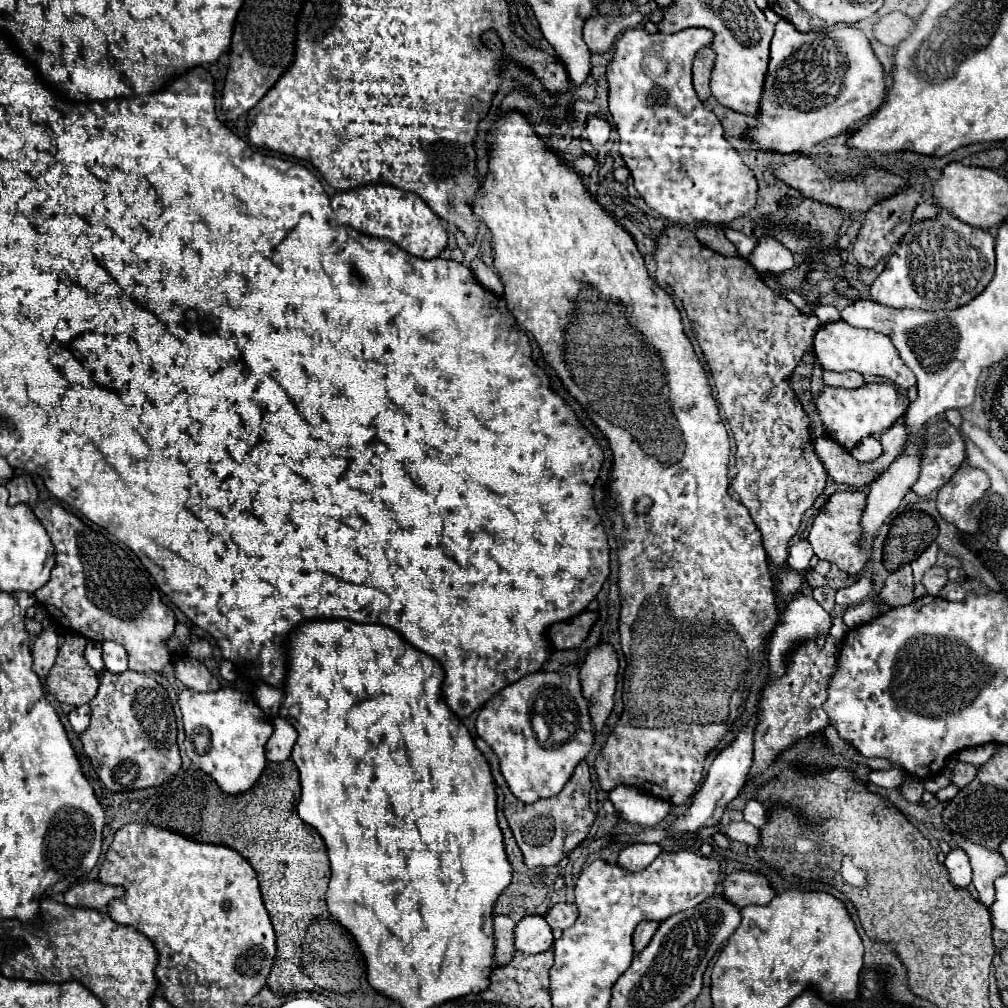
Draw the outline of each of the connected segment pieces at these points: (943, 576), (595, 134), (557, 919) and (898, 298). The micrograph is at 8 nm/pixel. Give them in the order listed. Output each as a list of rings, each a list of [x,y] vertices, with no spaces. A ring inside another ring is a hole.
[[[934,566],[930,568],[924,578],[922,578],[922,584],[926,586],[926,592],[932,594],[932,596],[938,596],[938,592],[942,590],[942,586],[948,582],[948,570],[946,568],[940,568],[940,566]]]
[[[588,116],[588,128],[586,136],[592,146],[604,146],[610,138],[610,124],[604,118],[598,116]]]
[[[554,904],[544,920],[548,922],[550,928],[570,928],[578,916],[576,904]]]
[[[938,214],[930,220],[912,224],[908,234],[900,240],[898,250],[888,258],[884,272],[870,286],[870,300],[892,308],[918,310],[954,310],[976,298],[994,278],[994,238],[980,228],[968,226],[950,214]]]

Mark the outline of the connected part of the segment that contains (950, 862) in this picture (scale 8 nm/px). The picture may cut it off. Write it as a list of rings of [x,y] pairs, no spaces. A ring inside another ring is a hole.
[[[952,850],[946,856],[946,868],[950,872],[950,882],[958,888],[966,888],[972,880],[972,868],[970,868],[970,860],[966,856],[964,850]]]

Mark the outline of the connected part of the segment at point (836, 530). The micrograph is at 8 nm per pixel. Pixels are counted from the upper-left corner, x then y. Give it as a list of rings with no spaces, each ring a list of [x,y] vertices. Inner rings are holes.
[[[860,490],[854,492],[836,492],[826,502],[824,510],[814,518],[810,528],[808,542],[812,544],[816,556],[830,564],[836,564],[840,570],[848,574],[858,574],[865,566],[869,556],[862,550],[860,544],[860,514],[866,506],[866,494]]]

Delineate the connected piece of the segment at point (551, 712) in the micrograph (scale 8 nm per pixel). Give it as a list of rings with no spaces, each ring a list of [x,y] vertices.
[[[564,666],[558,672],[534,672],[518,682],[502,688],[490,702],[484,704],[476,718],[476,734],[496,752],[500,772],[506,778],[512,794],[530,804],[540,798],[558,794],[570,780],[578,762],[590,752],[596,732],[590,718],[590,702],[582,694],[576,666]]]

